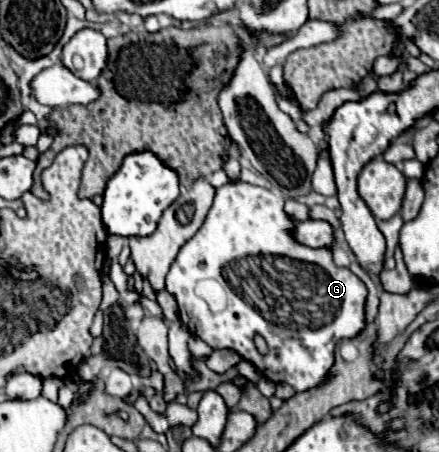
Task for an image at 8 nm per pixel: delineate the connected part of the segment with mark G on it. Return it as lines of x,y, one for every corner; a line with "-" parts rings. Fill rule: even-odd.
228,182
228,184
224,184
222,188
218,188
216,190
216,196
214,196
214,204
212,204
212,208
210,208
210,212
208,212
208,216
206,216
206,220
204,220
204,224
200,226
200,230
194,234
194,238
190,238
190,242
186,242
186,246
182,246
182,250
178,252
178,258
174,260
174,264
172,264
172,268
170,268
170,272
168,272
168,276
166,276
166,290
170,292
170,294
174,294
174,298
176,298
176,302
178,302
178,318
180,318
180,322
190,330
190,334
194,334
194,336
198,336
198,338
202,338
210,348
228,348
228,350
234,350
234,352
238,352
244,360
248,360
248,362
252,362
268,380
272,380
272,382
286,382
286,384
290,384
296,392
304,392
304,390
308,390
308,388
314,388
314,386
318,386
318,384
322,384
322,382
326,382
326,378
328,378
328,372
330,372
330,368
332,368
332,364
334,364
334,346
336,346
336,342
338,340
342,340
342,338
354,338
362,328
364,328
364,324
366,324
366,320
364,320
364,300
366,300
366,294
368,294
368,290
366,290
366,286
364,286
364,282
356,276
356,274
352,274
350,272
350,268
342,268
342,266
336,266
334,264
334,260
332,260
332,250
330,248
310,248
310,246
304,246
304,244
300,244
300,242
296,242
294,238
292,238
292,234
290,234
290,230
294,228
294,222
286,216
286,212
284,212
284,196
280,194
280,192
272,192
272,190
266,190
266,188
260,188
260,186
252,186
252,184
246,184
246,182
-
270,270
276,270
276,276
280,276
280,272
278,270
288,270
288,282
282,282
282,280
278,280
278,278
272,278
270,276
-
276,326
278,328
286,328
288,330
288,338
284,340
284,338
280,338
278,336
278,330
276,330
-
256,334
260,334
264,340
266,340
266,344
268,344
268,348
270,348
270,352
266,354
266,356
262,356
262,354
258,354
258,350
256,350
256,346
254,346
254,336

